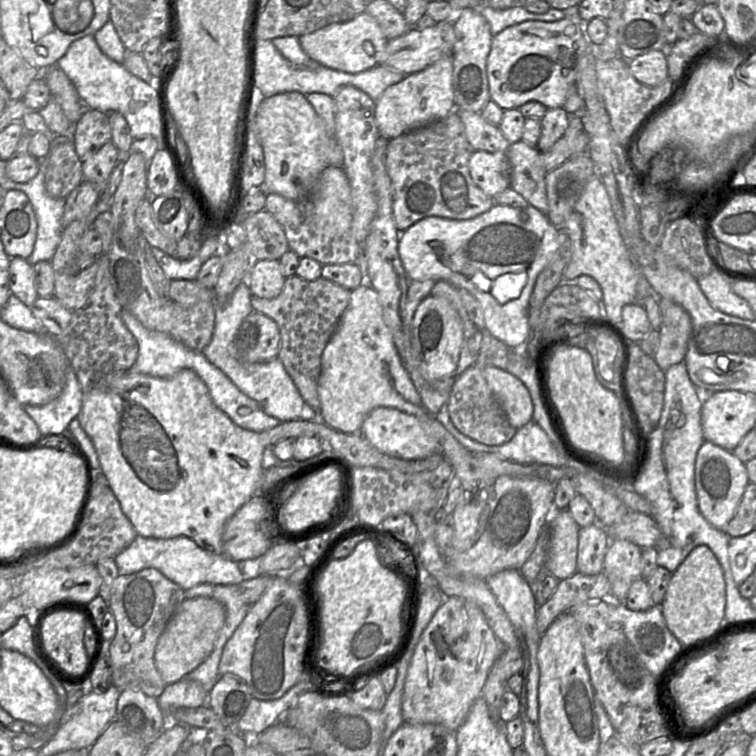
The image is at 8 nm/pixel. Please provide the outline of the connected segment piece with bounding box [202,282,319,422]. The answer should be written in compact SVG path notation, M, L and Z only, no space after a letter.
M242 282L226 305L215 305L214 331L210 343L202 351L204 356L242 393L255 400L267 415L280 422L318 420L318 413L303 400L278 357L262 363L244 363L238 359L235 337L243 320L253 311L252 296L248 285Z

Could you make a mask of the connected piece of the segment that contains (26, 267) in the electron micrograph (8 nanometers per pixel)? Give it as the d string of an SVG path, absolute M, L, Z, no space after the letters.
M23 258L10 259L8 285L11 293L29 308L38 298L33 265Z

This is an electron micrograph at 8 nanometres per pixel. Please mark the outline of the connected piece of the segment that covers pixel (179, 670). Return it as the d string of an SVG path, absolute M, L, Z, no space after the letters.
M208 597L184 599L158 639L155 666L166 685L175 683L197 668L212 652L217 636L225 623L225 608Z

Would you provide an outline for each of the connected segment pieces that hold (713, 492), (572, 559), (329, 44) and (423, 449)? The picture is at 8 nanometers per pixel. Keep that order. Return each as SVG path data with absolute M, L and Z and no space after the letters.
M708 440L701 445L695 462L695 488L699 510L712 526L725 531L749 483L745 463L733 452Z
M567 509L559 511L550 525L550 540L545 569L559 580L577 570L577 550L580 526Z
M364 11L349 21L333 23L302 35L299 42L306 54L317 63L346 73L358 73L381 64L388 39L378 22Z
M395 408L372 410L364 419L360 434L379 451L404 460L422 459L440 452L437 440L425 431L419 419Z

